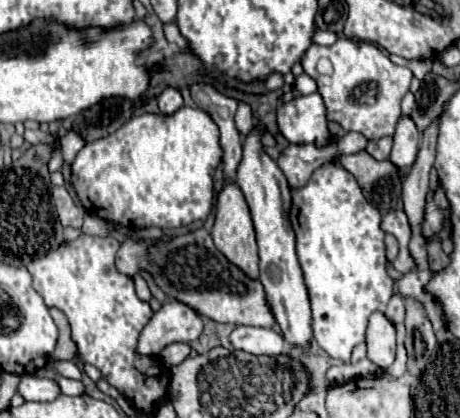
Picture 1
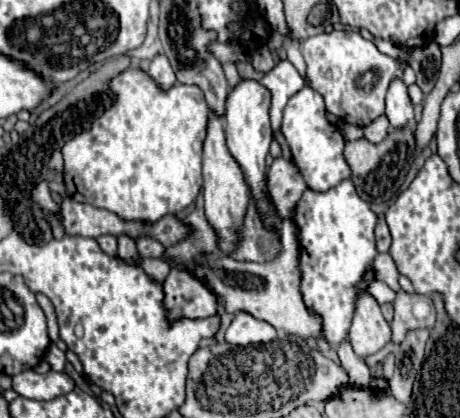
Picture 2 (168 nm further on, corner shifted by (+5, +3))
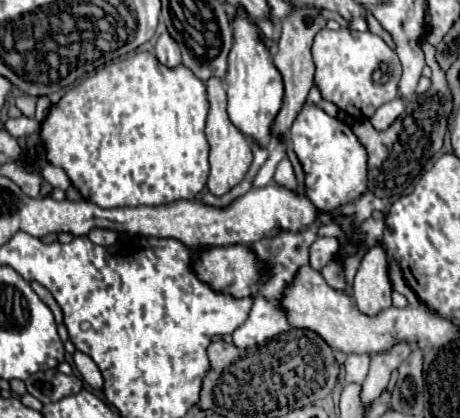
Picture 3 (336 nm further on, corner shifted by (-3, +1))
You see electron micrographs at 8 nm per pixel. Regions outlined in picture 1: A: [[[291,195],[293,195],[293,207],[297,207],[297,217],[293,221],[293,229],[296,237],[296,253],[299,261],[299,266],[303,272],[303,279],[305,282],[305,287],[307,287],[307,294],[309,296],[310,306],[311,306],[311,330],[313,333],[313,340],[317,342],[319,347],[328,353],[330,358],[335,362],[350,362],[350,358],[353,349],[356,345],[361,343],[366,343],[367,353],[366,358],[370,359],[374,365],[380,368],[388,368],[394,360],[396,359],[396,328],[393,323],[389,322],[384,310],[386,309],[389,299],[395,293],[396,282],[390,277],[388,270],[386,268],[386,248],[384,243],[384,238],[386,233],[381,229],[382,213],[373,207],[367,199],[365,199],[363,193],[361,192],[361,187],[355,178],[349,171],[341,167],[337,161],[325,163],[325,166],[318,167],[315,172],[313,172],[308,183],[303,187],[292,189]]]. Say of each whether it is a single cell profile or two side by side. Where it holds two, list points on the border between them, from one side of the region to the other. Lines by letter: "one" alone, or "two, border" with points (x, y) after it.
A: two, border (383, 312), (377, 309), (367, 319), (364, 342)

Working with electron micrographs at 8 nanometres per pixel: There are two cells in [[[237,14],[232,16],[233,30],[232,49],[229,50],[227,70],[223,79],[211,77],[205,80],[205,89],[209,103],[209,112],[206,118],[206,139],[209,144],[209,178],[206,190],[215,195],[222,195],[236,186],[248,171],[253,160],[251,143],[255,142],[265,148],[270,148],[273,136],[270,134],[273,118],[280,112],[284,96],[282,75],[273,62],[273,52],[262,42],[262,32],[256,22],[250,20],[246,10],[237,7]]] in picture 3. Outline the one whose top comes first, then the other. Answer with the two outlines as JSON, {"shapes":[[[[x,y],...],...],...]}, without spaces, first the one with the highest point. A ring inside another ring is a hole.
{"shapes":[[[[237,7],[237,14],[232,16],[231,24],[233,30],[232,49],[229,50],[227,59],[227,70],[223,78],[223,86],[225,86],[227,94],[227,114],[230,120],[246,137],[249,137],[252,142],[259,144],[265,148],[270,148],[270,143],[273,141],[273,136],[270,134],[273,118],[280,112],[282,99],[284,96],[284,83],[282,75],[273,62],[273,52],[266,47],[262,42],[262,32],[256,22],[250,20],[251,15],[248,15],[246,10]]],[[[208,78],[205,80],[205,89],[209,103],[205,127],[206,139],[209,144],[209,178],[206,190],[215,195],[222,195],[236,186],[248,171],[253,160],[252,140],[232,123],[227,114],[227,94],[225,86],[223,86],[223,79]]]]}

